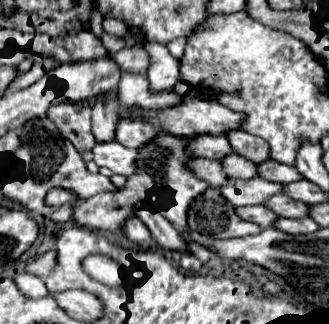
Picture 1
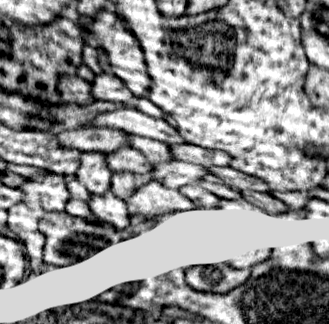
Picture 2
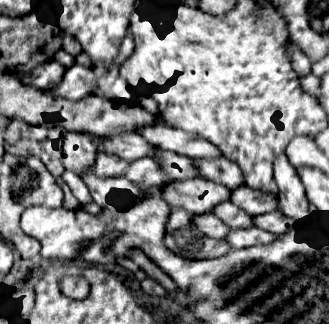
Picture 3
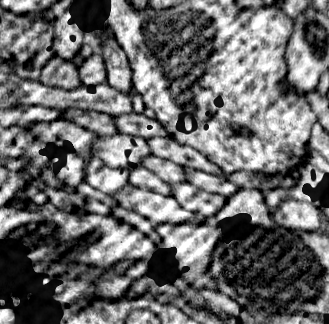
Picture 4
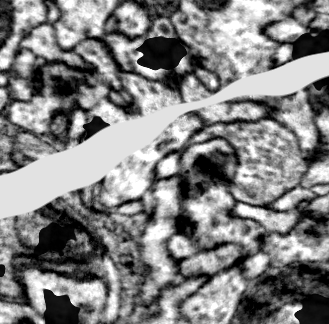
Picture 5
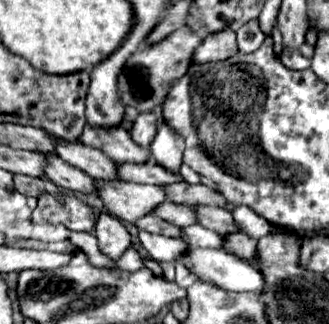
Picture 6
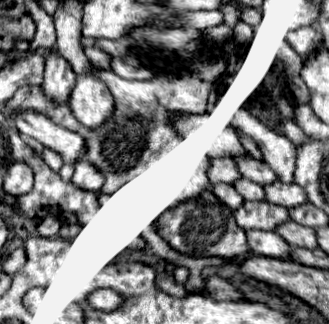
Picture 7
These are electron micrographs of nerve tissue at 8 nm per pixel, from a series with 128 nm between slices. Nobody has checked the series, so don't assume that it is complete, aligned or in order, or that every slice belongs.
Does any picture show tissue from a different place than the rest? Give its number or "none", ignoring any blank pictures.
5

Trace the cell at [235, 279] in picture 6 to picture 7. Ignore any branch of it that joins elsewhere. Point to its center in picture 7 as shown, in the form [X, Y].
[33, 124]

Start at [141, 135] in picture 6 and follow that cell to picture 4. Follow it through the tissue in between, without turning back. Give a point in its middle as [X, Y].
[93, 72]

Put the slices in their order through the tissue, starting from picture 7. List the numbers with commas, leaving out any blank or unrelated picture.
7, 1, 3, 2, 4, 6

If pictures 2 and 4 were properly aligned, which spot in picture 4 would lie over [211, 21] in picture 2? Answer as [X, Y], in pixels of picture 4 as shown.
[185, 12]

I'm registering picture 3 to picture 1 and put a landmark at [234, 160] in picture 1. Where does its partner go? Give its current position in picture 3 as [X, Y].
[203, 169]

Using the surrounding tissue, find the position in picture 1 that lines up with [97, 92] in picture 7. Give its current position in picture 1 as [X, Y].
[141, 103]

